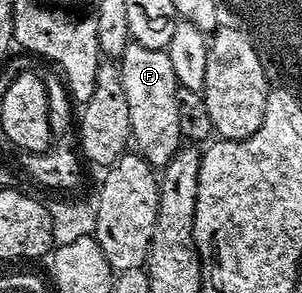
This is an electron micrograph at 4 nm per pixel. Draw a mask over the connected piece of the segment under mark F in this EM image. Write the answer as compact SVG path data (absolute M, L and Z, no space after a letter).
M132 42L120 57L118 73L124 82L124 94L128 97L128 122L133 147L151 168L161 170L184 144L180 134L179 84L169 54L161 48Z

